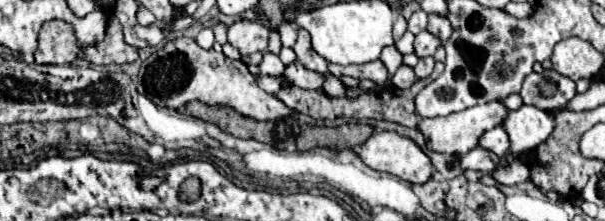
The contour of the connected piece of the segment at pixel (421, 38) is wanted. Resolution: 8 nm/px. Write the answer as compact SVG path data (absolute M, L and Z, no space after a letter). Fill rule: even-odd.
M423 31L423 33L419 33L419 35L415 37L415 43L413 43L415 51L413 51L413 53L415 53L417 57L429 57L429 55L433 55L433 53L437 51L439 45L441 45L441 41L439 41L435 35Z

